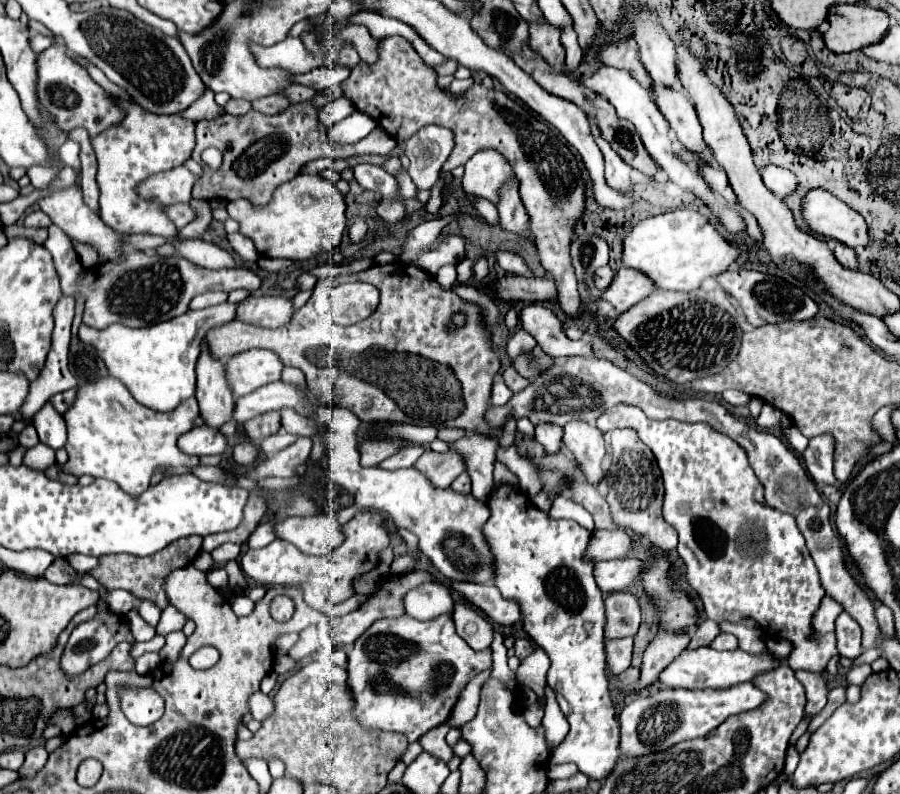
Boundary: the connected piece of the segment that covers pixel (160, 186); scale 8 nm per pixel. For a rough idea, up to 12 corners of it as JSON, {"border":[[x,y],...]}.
{"border":[[185,168],[157,172],[137,196],[159,204],[191,200],[195,176]]}

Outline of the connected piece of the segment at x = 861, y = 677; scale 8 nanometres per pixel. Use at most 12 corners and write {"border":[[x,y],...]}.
{"border":[[868,664],[853,667],[847,673],[849,684],[861,685],[871,674]]}

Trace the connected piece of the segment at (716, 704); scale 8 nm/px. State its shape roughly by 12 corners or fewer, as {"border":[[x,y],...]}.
{"border":[[661,688],[621,712],[621,754],[641,758],[707,736],[765,694]]}

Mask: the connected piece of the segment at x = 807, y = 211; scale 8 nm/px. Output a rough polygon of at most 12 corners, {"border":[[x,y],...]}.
{"border":[[823,188],[801,198],[809,230],[851,248],[869,242],[863,216]]}

